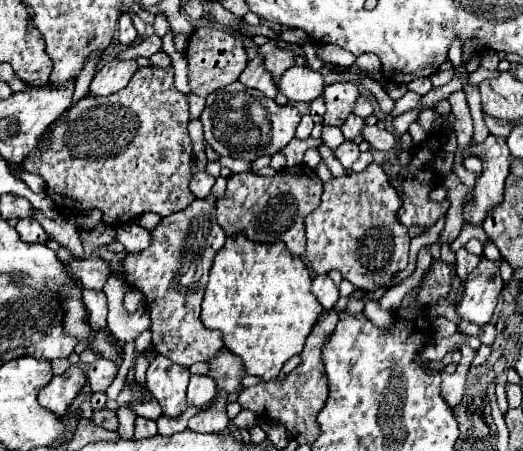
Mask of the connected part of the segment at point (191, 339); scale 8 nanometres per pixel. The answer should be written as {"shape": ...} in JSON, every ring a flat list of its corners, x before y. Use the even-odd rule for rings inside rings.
{"shape":[[194,200,188,208,184,208,184,212,162,218,162,222,152,230,152,244,138,254,128,254,124,260,126,282,144,294,144,302,150,312,154,350,186,368,212,358,224,346,222,334,208,330,200,320,200,304,208,272,214,254,224,246,224,240,226,234,216,222,214,204],[184,252,200,254,200,266,182,266]]}

